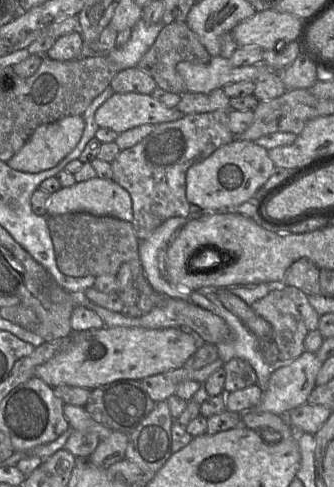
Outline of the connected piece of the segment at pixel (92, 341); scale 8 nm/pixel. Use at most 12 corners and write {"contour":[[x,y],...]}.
{"contour":[[178,327],[72,332],[35,377],[93,390],[183,367],[201,343]]}

